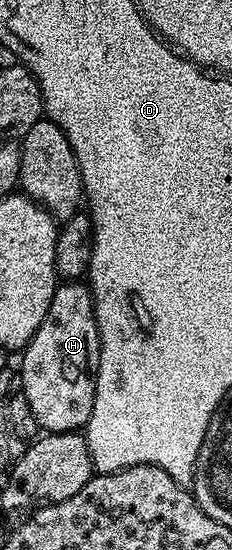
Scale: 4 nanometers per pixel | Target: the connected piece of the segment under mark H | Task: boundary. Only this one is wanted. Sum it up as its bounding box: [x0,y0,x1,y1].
[20,283,98,433]

